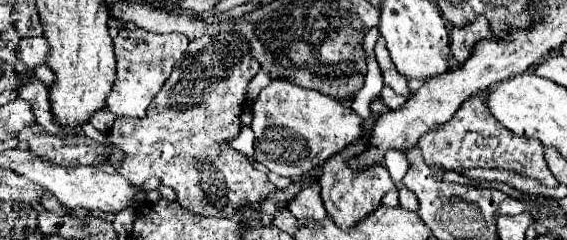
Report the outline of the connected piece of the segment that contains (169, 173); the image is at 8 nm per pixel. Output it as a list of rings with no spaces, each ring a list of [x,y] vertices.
[[[199,38],[199,40],[193,40],[193,42],[189,42],[189,50],[187,50],[187,54],[185,54],[185,58],[179,62],[179,66],[175,66],[175,70],[173,70],[173,74],[169,76],[169,80],[163,84],[163,88],[161,88],[161,92],[155,96],[155,100],[151,102],[151,106],[149,106],[149,110],[147,110],[147,114],[145,114],[145,118],[125,118],[125,116],[117,116],[115,118],[115,122],[113,122],[113,128],[107,132],[107,140],[105,140],[105,146],[101,146],[101,144],[95,144],[91,138],[87,138],[87,136],[75,136],[75,138],[57,138],[57,136],[49,136],[49,134],[37,134],[37,136],[33,136],[31,140],[29,140],[29,150],[33,152],[33,154],[37,154],[39,158],[43,158],[43,160],[47,160],[47,162],[51,162],[51,164],[57,164],[57,166],[65,166],[65,168],[73,168],[73,166],[81,166],[81,164],[109,164],[109,150],[107,150],[107,146],[111,146],[111,148],[117,148],[117,150],[121,150],[123,154],[125,154],[125,158],[123,158],[123,162],[121,164],[113,164],[113,168],[121,174],[121,176],[125,176],[131,184],[135,184],[135,186],[141,186],[149,176],[155,176],[155,178],[159,178],[161,180],[161,184],[163,186],[169,186],[169,188],[173,188],[175,190],[175,194],[177,194],[177,202],[179,204],[183,204],[183,208],[187,208],[187,210],[191,210],[193,214],[207,214],[207,216],[219,216],[219,218],[229,218],[231,214],[237,214],[237,208],[239,206],[245,206],[245,204],[249,204],[249,202],[263,202],[265,198],[267,198],[267,194],[271,192],[271,190],[275,190],[275,186],[267,180],[267,176],[265,174],[261,174],[261,172],[257,172],[257,170],[253,170],[253,166],[247,162],[247,156],[245,154],[241,154],[241,152],[237,152],[237,150],[233,150],[231,146],[229,146],[229,142],[241,132],[241,114],[243,114],[243,106],[245,106],[245,94],[247,94],[247,84],[251,82],[251,78],[255,76],[259,72],[259,64],[257,64],[257,60],[253,60],[249,54],[247,54],[247,46],[243,46],[243,38],[217,38],[217,40],[211,40],[211,38]]]

